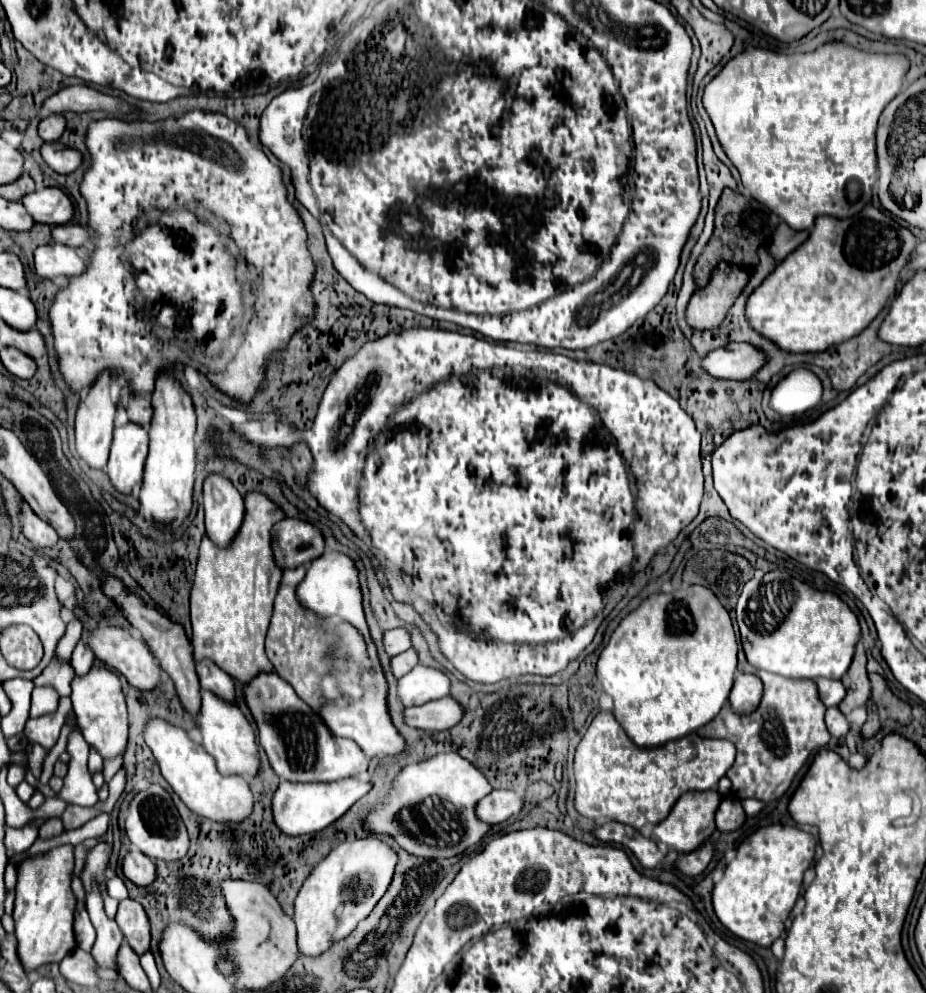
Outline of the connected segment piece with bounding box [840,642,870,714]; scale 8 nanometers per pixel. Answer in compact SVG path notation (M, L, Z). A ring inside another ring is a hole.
M862 642L856 646L852 666L844 674L842 682L848 692L846 692L846 698L840 702L840 710L842 714L850 714L854 708L866 704L866 700L870 698L870 680L866 672L866 650Z

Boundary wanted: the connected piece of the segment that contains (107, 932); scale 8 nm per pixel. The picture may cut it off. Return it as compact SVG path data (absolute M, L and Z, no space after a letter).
M98 890L88 892L86 908L88 908L90 920L92 920L94 928L96 928L96 934L98 934L96 942L92 946L92 956L94 956L96 962L100 962L100 966L108 966L110 970L118 972L116 954L118 954L118 948L120 948L120 944L124 940L122 930L118 928L118 924L114 920L110 920L104 914L104 902L102 902Z

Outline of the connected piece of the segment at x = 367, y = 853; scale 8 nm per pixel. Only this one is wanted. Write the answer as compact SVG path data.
M364 836L338 844L304 880L294 900L294 922L298 928L298 946L304 956L324 954L334 942L346 938L360 920L364 920L386 894L398 854L378 836Z

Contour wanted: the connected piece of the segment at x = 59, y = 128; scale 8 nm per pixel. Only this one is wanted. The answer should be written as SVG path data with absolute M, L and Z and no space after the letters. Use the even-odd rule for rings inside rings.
M62 114L46 116L40 120L40 126L38 126L38 132L46 142L56 142L64 130L66 130L66 118Z

